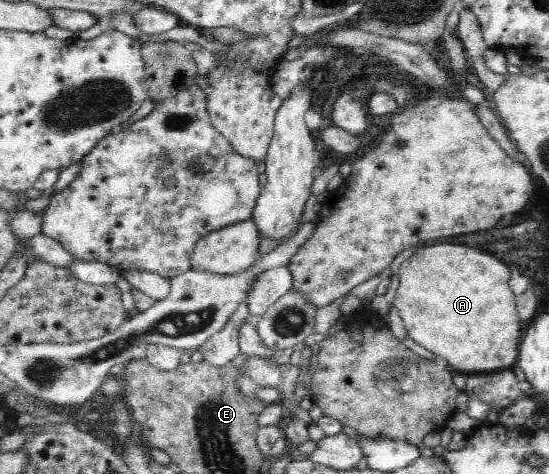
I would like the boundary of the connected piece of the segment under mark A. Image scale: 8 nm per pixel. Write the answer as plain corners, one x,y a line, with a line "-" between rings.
440,243
434,247
418,247
414,255
400,265
398,276
393,303
398,308
407,337
434,355
444,357
451,371
465,375
494,372
517,361
520,325
514,309
514,293
508,287
510,271
500,259
480,253
474,247

